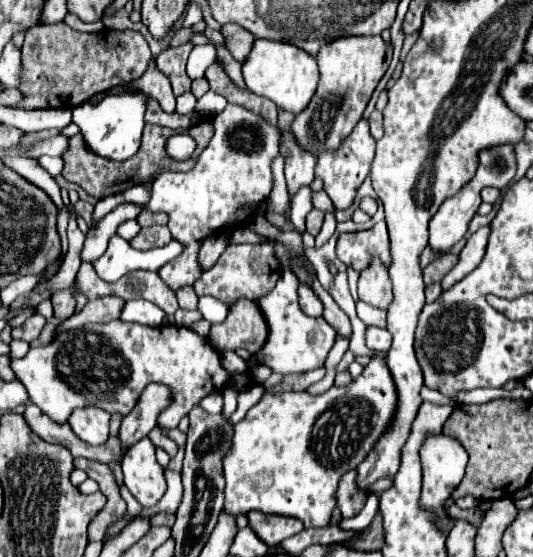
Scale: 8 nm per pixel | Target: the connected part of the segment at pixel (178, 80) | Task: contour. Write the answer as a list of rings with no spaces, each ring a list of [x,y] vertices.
[[[180,45],[180,47],[170,47],[158,55],[158,69],[170,79],[174,95],[182,95],[190,91],[190,79],[186,75],[186,59],[188,53],[192,51],[192,45]]]

